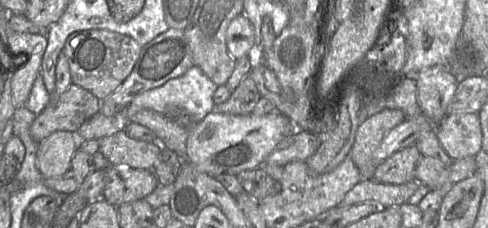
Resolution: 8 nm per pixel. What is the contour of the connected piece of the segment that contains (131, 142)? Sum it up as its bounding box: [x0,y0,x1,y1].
[99,130,162,171]

